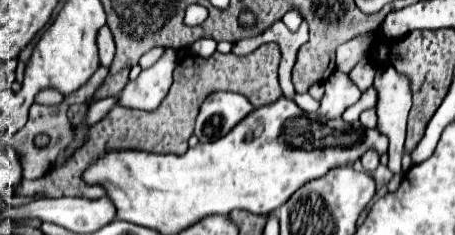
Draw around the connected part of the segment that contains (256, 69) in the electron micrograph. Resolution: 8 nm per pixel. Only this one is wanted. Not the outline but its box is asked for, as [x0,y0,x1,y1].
[17,43,283,199]

